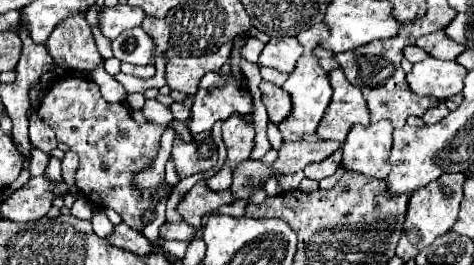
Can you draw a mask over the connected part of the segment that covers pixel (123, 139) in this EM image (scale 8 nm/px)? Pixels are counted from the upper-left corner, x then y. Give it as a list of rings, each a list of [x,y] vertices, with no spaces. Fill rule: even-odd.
[[[61,76],[57,78],[45,92],[41,106],[39,106],[41,120],[55,132],[59,142],[65,142],[77,156],[79,156],[79,170],[77,170],[77,188],[79,192],[97,208],[113,208],[125,224],[129,224],[135,230],[143,230],[143,214],[147,210],[155,212],[155,204],[159,200],[145,200],[143,190],[135,190],[131,184],[133,176],[139,174],[143,168],[147,168],[159,152],[159,138],[163,134],[161,124],[153,122],[135,122],[131,118],[131,110],[125,104],[111,104],[105,102],[99,94],[99,86],[85,76]]]

